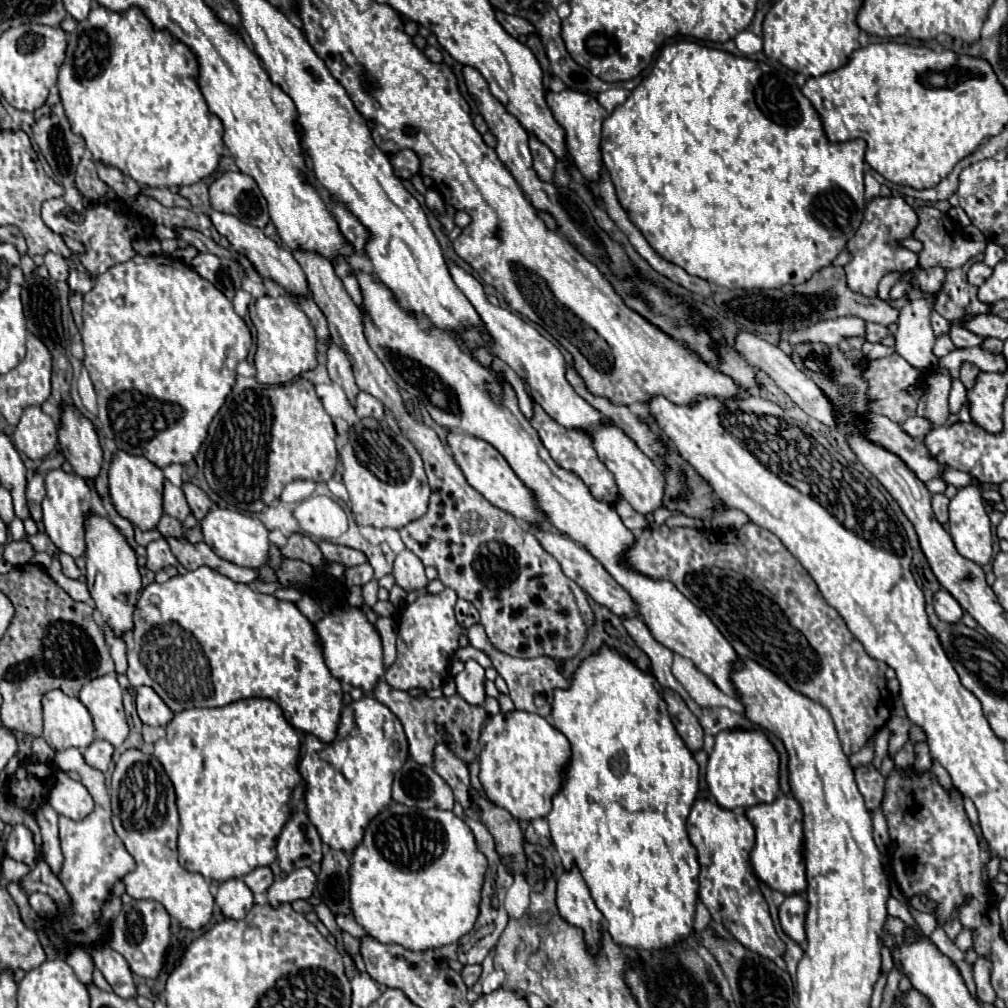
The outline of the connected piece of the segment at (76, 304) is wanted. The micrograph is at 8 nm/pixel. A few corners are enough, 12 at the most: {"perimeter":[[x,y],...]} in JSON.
{"perimeter":[[70,296],[72,316],[78,328],[82,328],[82,296]]}

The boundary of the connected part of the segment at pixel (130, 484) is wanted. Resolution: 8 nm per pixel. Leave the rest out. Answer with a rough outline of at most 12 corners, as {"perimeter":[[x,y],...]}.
{"perimeter":[[118,452],[110,466],[116,512],[142,532],[164,514],[164,474]]}

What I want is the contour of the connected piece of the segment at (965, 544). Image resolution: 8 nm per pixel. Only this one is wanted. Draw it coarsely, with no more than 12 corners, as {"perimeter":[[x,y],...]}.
{"perimeter":[[958,488],[948,504],[956,550],[982,566],[992,530],[982,490]]}

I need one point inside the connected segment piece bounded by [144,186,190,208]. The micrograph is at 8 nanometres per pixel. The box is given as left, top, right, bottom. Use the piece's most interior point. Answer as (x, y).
(163, 195)

